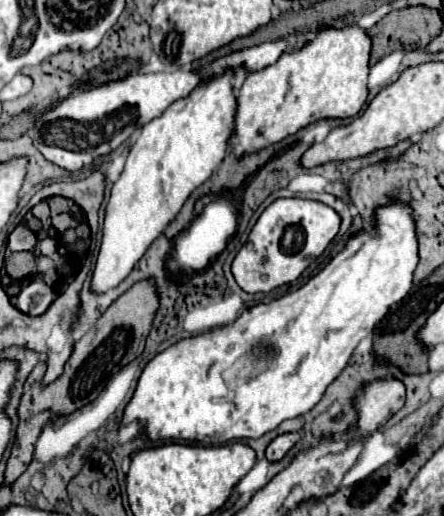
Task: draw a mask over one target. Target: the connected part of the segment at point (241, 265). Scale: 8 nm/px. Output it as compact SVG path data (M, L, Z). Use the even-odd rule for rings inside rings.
M277 198L263 210L257 224L249 232L247 244L243 244L243 248L233 258L231 274L235 282L241 290L255 294L269 292L277 286L297 280L309 262L317 258L335 238L339 224L339 214L323 202L303 198ZM261 258L267 258L267 262L263 264Z

